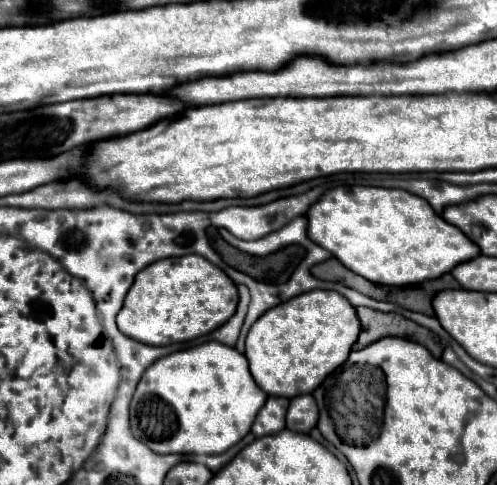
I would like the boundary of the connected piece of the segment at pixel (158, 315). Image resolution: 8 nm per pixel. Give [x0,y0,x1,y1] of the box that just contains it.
[116,255,238,345]

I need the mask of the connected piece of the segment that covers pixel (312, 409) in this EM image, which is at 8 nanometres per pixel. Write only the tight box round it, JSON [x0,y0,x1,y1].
[286,395,318,433]

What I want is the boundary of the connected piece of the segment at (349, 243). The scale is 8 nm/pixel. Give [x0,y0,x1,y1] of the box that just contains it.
[306,187,480,287]

